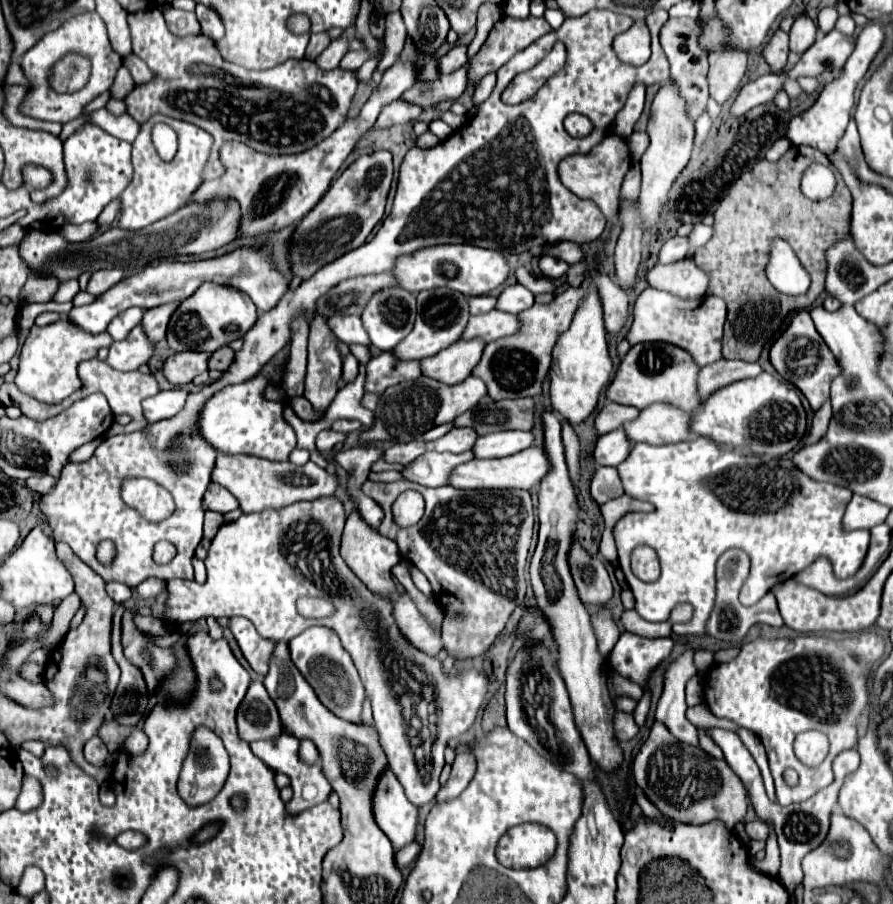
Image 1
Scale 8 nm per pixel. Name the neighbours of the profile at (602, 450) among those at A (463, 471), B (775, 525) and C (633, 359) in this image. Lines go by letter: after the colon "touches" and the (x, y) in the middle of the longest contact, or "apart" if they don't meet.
A: apart
B: touches (627, 457)
C: apart

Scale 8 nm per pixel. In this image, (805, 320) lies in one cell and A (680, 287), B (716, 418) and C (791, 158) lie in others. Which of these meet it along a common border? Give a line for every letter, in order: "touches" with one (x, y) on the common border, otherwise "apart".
A: apart
B: touches (791, 384)
C: touches (789, 325)

